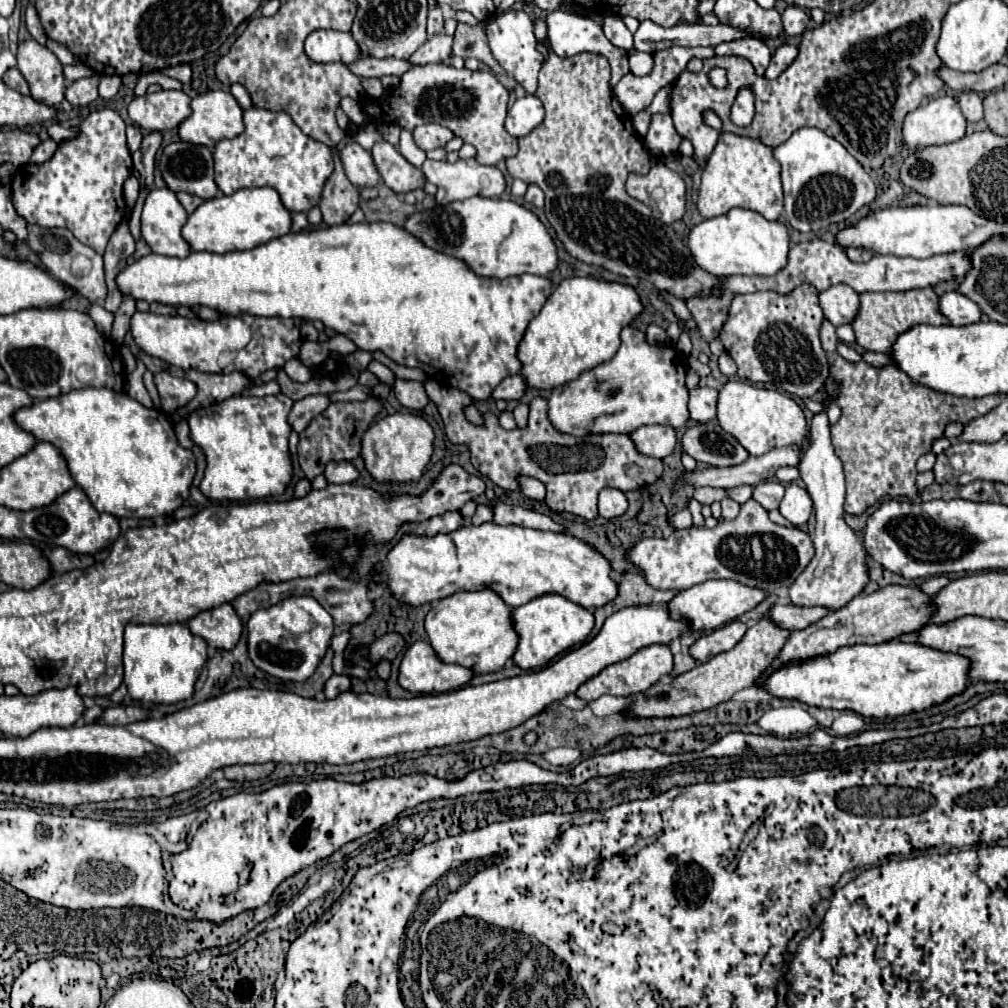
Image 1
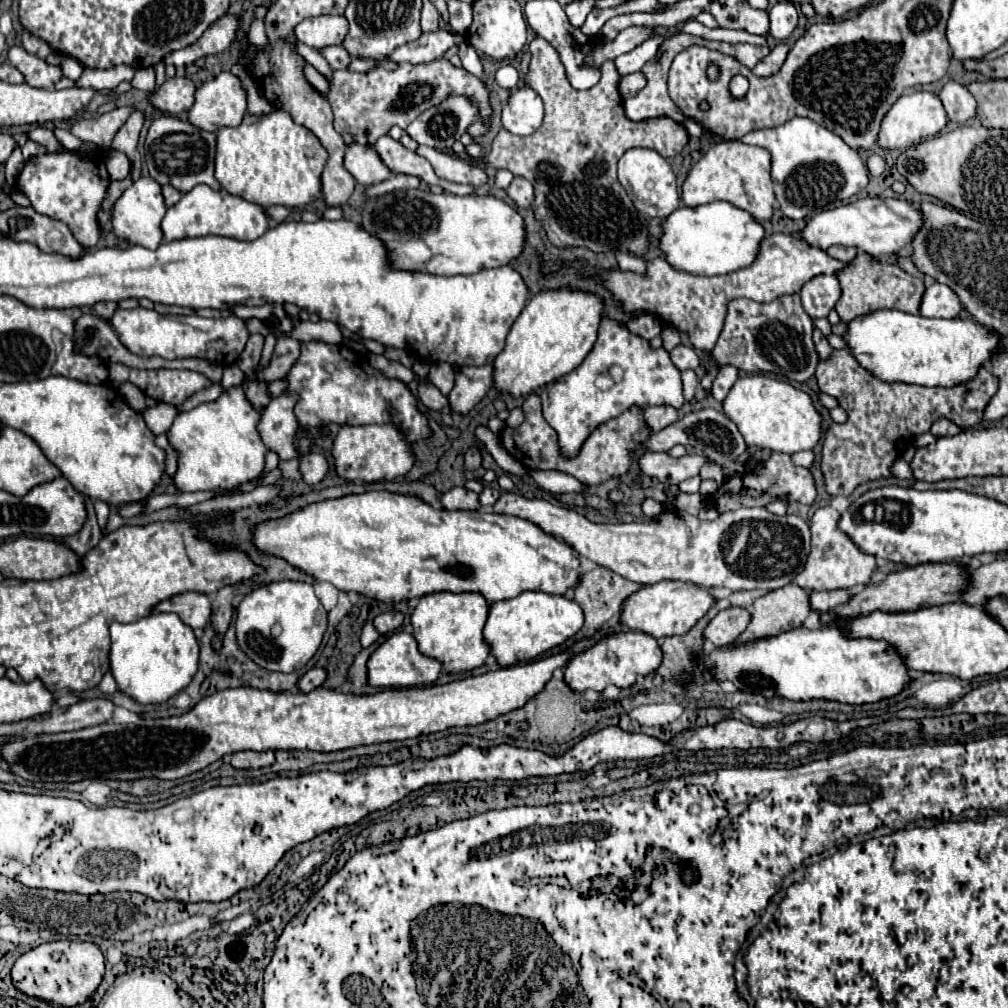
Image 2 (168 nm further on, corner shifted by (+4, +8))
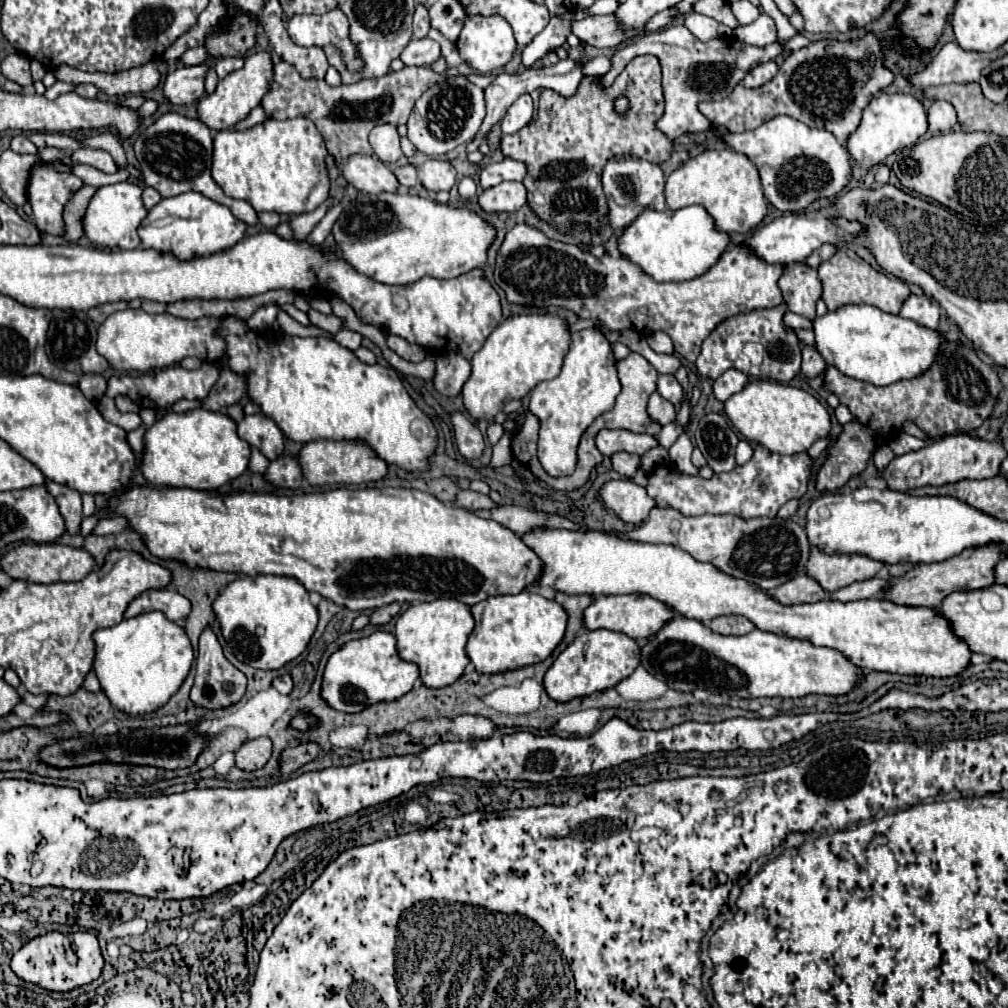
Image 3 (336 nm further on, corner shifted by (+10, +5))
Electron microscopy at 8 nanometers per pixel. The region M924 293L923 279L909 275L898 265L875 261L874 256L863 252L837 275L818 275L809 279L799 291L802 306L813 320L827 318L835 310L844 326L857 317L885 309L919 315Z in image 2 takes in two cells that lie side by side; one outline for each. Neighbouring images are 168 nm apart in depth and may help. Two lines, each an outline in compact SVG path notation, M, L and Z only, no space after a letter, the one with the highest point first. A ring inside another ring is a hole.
M859 252L855 259L849 262L848 267L837 274L837 277L841 285L841 297L835 311L844 326L857 317L879 310L904 311L911 315L920 313L920 304L925 293L924 281L909 275L898 265L875 261L874 256Z
M818 275L809 279L799 291L802 306L813 320L827 318L841 297L837 275Z

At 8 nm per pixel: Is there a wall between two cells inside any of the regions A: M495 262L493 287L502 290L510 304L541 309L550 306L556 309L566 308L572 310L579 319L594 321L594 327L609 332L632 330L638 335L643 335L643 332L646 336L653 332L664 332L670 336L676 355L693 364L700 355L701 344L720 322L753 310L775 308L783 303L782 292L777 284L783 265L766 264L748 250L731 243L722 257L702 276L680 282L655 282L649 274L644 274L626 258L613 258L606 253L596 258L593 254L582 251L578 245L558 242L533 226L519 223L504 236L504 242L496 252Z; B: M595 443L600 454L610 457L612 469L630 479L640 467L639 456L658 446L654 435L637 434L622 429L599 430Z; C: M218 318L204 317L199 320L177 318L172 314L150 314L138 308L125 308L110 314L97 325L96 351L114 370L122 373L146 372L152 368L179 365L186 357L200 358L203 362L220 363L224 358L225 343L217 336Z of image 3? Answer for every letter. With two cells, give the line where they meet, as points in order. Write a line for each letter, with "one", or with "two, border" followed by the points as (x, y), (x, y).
A: one
B: two, border (609, 456), (614, 452), (623, 450), (635, 453), (638, 456)
C: one

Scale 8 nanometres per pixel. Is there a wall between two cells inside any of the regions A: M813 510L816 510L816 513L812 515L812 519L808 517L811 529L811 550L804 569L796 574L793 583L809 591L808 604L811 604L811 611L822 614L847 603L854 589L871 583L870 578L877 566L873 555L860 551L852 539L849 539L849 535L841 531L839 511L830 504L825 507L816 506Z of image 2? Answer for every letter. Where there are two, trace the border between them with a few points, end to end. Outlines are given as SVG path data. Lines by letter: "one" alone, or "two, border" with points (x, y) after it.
A: two, border (851, 591), (838, 588), (809, 592)

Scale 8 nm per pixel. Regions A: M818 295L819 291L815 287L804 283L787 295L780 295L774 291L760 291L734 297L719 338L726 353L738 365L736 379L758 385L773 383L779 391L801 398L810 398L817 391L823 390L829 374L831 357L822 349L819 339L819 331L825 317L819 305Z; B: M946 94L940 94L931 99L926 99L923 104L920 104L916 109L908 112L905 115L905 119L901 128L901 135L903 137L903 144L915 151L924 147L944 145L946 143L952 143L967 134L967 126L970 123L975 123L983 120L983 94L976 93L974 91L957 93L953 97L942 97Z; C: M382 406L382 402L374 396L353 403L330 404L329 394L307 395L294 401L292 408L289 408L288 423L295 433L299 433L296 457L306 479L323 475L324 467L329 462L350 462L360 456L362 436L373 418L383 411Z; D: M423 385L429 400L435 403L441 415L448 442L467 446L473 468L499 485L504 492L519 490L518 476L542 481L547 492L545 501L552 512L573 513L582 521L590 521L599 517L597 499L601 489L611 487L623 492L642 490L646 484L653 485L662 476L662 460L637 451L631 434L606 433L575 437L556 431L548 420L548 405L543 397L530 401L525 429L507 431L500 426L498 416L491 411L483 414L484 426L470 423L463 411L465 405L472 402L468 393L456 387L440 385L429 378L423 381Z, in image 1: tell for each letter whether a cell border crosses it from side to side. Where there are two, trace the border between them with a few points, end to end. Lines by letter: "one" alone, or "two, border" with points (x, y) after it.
A: one
B: two, border (956, 95), (956, 104), (967, 124)
C: two, border (329, 403), (314, 418), (299, 434)
D: one

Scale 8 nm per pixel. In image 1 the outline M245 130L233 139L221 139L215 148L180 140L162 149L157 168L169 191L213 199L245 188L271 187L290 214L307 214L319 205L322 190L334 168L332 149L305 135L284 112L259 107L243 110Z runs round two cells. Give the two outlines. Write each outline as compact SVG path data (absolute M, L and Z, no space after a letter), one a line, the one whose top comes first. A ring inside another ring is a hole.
M253 106L243 110L243 122L245 123L243 133L233 139L221 139L213 150L215 183L219 187L220 194L233 195L240 189L271 187L276 190L280 202L290 214L295 212L307 214L313 207L318 206L326 180L334 168L332 149L305 135L284 112Z
M180 140L162 149L157 168L160 169L161 179L165 181L169 191L180 191L196 195L201 199L213 199L220 195L215 183L213 148L200 144L187 143Z

